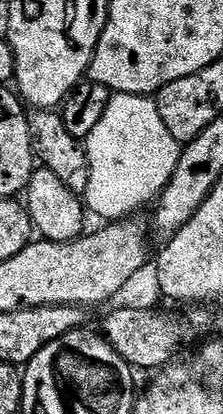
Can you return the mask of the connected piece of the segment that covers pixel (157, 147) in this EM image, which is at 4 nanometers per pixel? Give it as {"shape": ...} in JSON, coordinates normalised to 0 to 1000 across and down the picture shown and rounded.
{"shape":[[[525,227],[480,249],[480,273],[520,283],[520,295],[484,304],[484,333],[502,341],[502,355],[471,367],[457,355],[408,355],[390,365],[399,391],[399,442],[368,471],[372,490],[399,510],[413,507],[466,536],[525,539],[538,529],[570,529],[605,519],[623,498],[646,498],[713,459],[749,461],[758,442],[789,415],[803,396],[816,353],[789,343],[762,314],[731,297],[726,280],[700,266],[695,244],[677,234],[619,227]]]}

